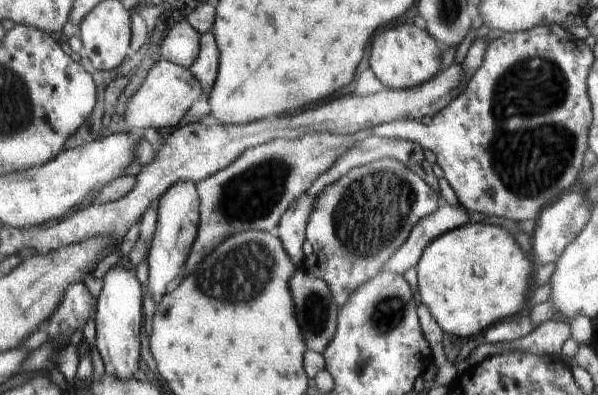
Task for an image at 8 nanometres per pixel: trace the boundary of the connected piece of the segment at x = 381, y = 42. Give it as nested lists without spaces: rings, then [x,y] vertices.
[[[400,23],[380,30],[375,35],[370,53],[369,67],[386,88],[410,89],[430,81],[441,71],[443,53],[436,45],[436,40],[425,29],[413,23]]]

